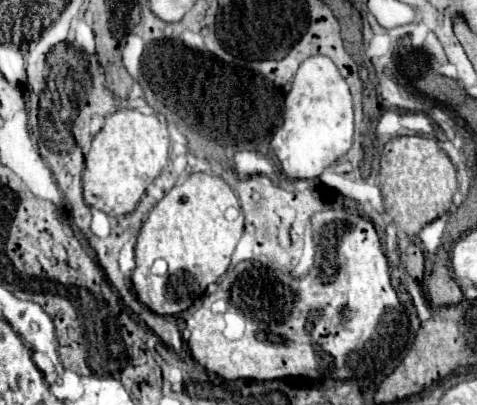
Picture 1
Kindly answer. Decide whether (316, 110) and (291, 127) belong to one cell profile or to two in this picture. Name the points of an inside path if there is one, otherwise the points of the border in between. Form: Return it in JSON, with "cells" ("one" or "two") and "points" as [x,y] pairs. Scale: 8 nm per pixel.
{"cells":"one","points":[[305,130]]}

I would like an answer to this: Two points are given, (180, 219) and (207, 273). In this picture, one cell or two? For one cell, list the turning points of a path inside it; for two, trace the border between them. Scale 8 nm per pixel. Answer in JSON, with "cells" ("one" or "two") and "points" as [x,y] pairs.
{"cells":"one","points":[[198,243]]}

